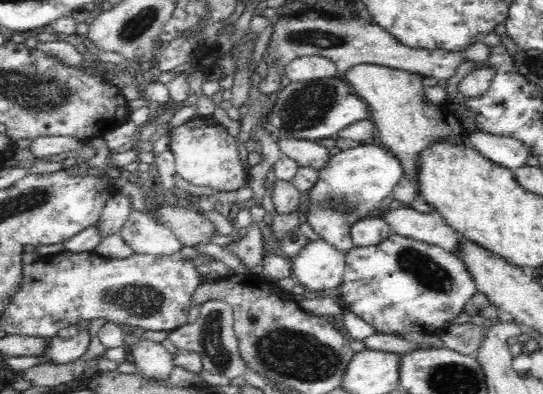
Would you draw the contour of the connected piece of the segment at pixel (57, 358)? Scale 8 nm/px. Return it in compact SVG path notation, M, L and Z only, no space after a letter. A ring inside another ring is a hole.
M80 320L75 324L78 328L78 333L75 333L74 337L70 337L67 340L48 342L48 349L42 355L36 356L44 358L45 363L54 364L65 364L82 357L86 353L90 343L88 333L90 320Z

